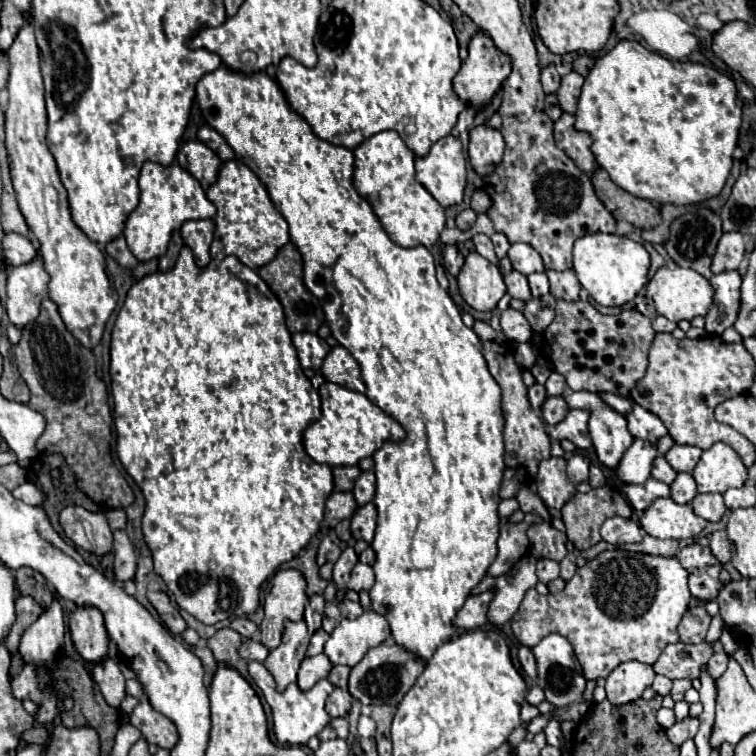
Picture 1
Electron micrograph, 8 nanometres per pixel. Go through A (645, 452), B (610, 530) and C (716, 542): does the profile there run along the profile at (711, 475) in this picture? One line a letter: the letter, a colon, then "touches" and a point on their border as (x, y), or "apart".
A: apart
B: apart
C: apart

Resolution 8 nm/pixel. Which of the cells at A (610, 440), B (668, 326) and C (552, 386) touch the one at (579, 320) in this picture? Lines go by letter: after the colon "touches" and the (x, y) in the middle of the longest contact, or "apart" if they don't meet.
A: touches (586, 390)
B: touches (652, 326)
C: touches (561, 374)

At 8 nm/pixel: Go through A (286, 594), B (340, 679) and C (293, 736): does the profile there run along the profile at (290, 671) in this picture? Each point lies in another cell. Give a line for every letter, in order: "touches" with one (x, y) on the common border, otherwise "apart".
A: touches (283, 631)
B: apart
C: touches (274, 680)

